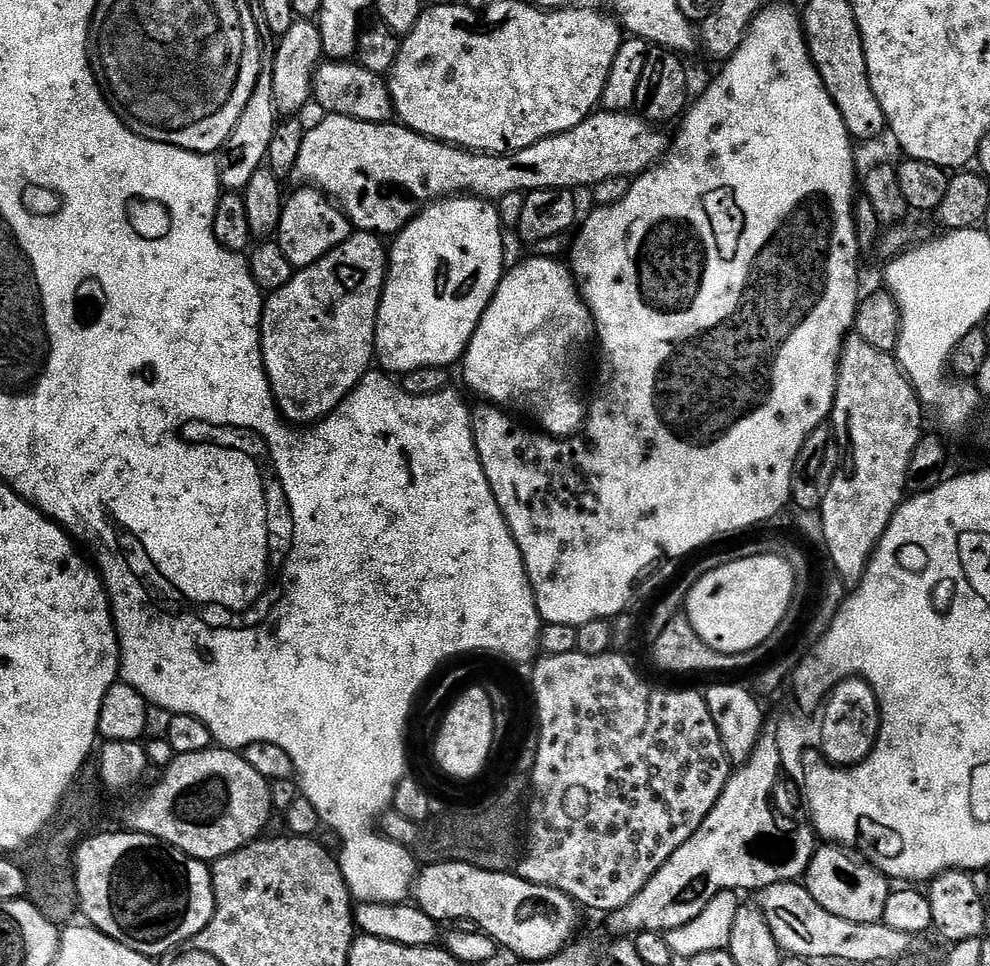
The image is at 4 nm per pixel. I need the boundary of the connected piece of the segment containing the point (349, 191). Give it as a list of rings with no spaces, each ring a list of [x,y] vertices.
[[[597,111],[595,114],[585,118],[581,124],[574,126],[574,130],[563,132],[557,136],[546,138],[542,142],[538,142],[529,148],[523,148],[520,152],[510,152],[507,154],[481,154],[471,150],[458,148],[450,144],[443,143],[438,140],[431,140],[428,136],[420,136],[417,132],[413,132],[411,128],[405,128],[403,123],[389,122],[386,124],[375,124],[374,122],[362,122],[354,118],[346,118],[345,116],[334,116],[331,114],[323,117],[316,125],[309,127],[304,133],[304,141],[302,142],[302,154],[298,154],[298,162],[296,163],[296,172],[304,175],[305,181],[311,182],[321,192],[338,201],[339,207],[345,216],[352,221],[353,225],[362,232],[375,232],[377,234],[395,234],[402,231],[416,215],[420,213],[421,208],[427,208],[429,204],[441,199],[467,194],[477,198],[483,198],[489,202],[498,202],[506,194],[514,194],[515,192],[535,192],[537,188],[571,188],[579,190],[587,184],[600,184],[603,180],[612,180],[615,176],[628,176],[627,178],[635,178],[648,171],[667,153],[670,147],[669,137],[664,137],[659,127],[653,126],[649,121],[641,118],[636,114],[627,112],[606,112]]]

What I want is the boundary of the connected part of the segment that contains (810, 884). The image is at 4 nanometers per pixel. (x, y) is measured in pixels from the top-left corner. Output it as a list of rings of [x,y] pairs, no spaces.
[[[839,846],[817,847],[808,863],[808,870],[802,877],[802,883],[814,902],[822,906],[822,910],[830,910],[830,914],[838,914],[838,918],[846,918],[846,922],[881,923],[890,891],[889,877],[867,862],[859,864],[855,858],[857,859],[855,855]]]

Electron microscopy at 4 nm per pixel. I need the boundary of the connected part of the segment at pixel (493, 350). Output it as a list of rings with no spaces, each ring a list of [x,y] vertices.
[[[528,260],[525,264],[520,264],[517,268],[509,267],[503,278],[500,280],[498,290],[490,302],[490,306],[482,314],[478,326],[472,335],[472,341],[468,344],[468,350],[464,354],[462,367],[464,367],[464,380],[477,392],[484,396],[485,401],[505,409],[513,410],[517,408],[520,412],[525,412],[528,416],[533,416],[537,420],[539,427],[547,432],[549,436],[561,438],[572,438],[576,432],[585,427],[586,424],[586,392],[584,396],[584,359],[588,356],[588,343],[593,343],[594,325],[592,322],[592,312],[589,311],[587,304],[584,303],[581,291],[578,289],[577,281],[574,279],[567,263],[559,264],[556,260]]]

